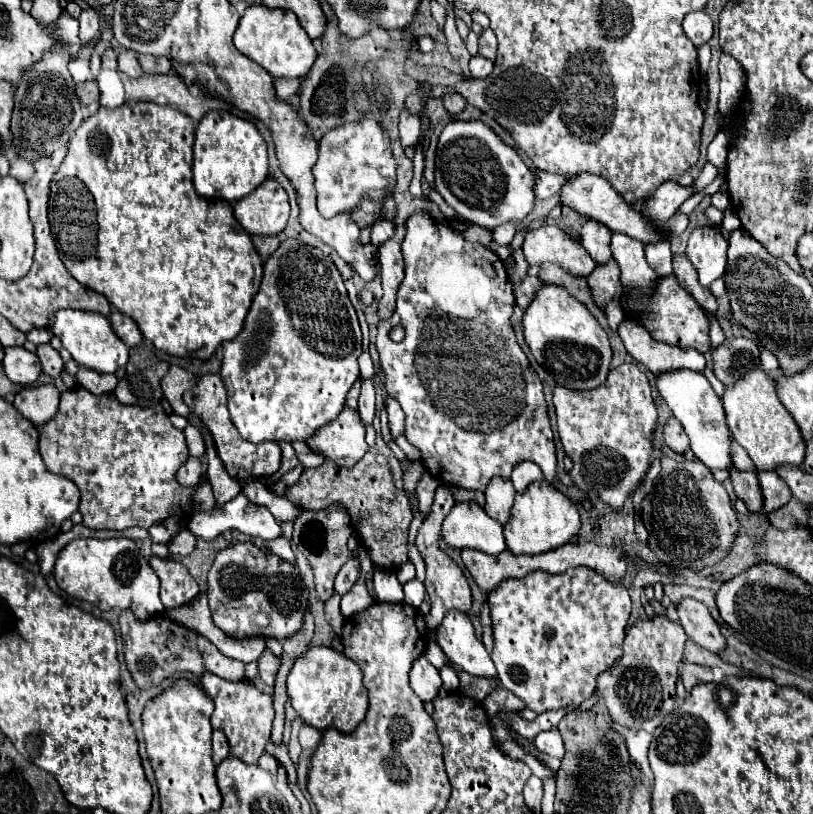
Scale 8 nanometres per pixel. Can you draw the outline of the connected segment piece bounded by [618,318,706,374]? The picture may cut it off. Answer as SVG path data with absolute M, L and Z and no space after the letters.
M624 318L618 326L618 334L628 354L654 374L676 368L690 368L702 372L706 368L706 358L700 352L654 340L638 320Z

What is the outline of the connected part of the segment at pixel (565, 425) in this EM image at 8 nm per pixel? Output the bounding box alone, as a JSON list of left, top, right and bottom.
[552,364,658,512]

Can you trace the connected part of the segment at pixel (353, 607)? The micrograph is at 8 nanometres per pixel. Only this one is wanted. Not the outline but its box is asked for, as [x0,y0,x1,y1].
[342,576,374,618]

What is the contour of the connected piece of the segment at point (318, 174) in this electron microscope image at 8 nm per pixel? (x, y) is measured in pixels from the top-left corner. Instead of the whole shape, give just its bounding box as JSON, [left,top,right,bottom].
[312,116,396,218]

